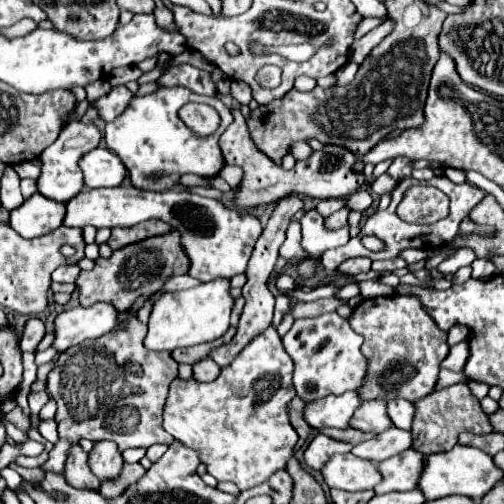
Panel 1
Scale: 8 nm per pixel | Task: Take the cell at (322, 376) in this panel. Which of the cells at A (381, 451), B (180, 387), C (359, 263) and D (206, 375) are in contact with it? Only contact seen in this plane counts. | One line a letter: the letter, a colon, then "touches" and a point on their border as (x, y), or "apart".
A: apart
B: touches (293, 365)
C: apart
D: apart

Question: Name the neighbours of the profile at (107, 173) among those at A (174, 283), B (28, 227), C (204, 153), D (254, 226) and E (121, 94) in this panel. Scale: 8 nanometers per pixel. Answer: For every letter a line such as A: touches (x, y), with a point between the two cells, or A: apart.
A: apart
B: apart
C: touches (117, 155)
D: touches (104, 187)
E: apart

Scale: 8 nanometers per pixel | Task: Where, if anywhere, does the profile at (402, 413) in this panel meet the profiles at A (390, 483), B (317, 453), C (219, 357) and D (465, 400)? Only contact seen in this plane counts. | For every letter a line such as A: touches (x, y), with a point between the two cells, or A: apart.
A: apart
B: apart
C: apart
D: touches (413, 416)

